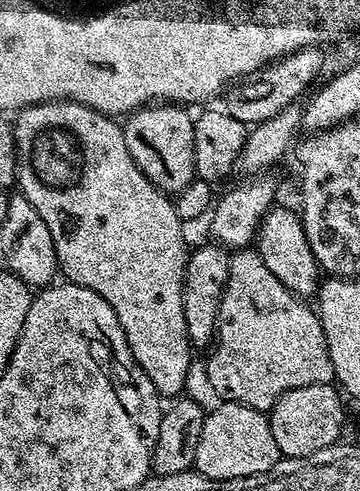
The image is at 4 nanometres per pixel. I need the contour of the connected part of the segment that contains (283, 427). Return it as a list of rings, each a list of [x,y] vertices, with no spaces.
[[[332,383],[302,385],[298,389],[286,392],[272,406],[268,415],[270,433],[274,433],[274,441],[281,456],[285,459],[306,457],[310,453],[318,453],[318,449],[326,449],[341,442],[340,430],[344,427],[344,407],[340,404],[340,399],[342,400],[341,392]]]

